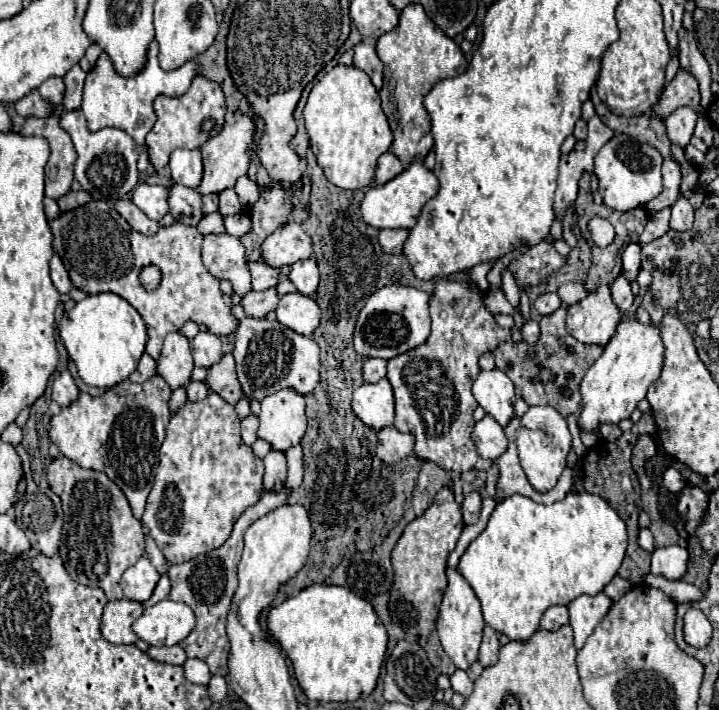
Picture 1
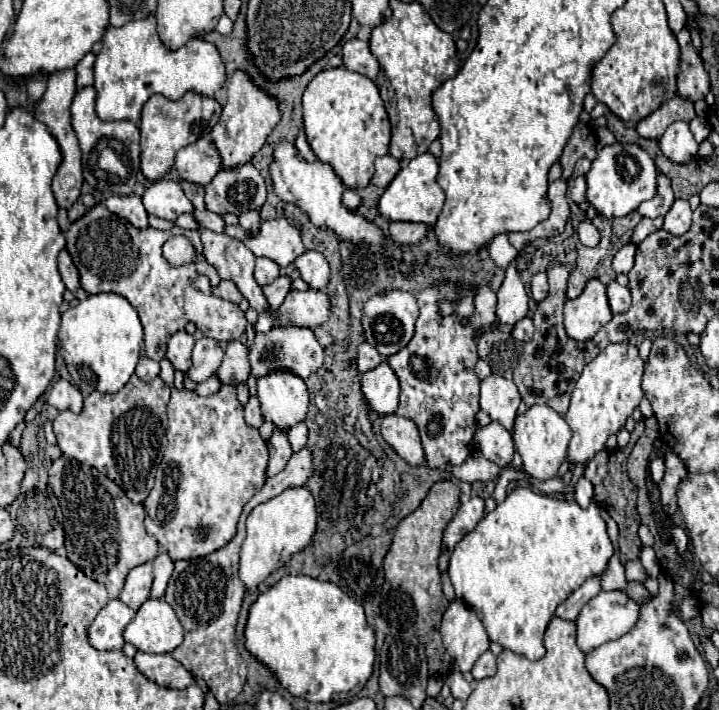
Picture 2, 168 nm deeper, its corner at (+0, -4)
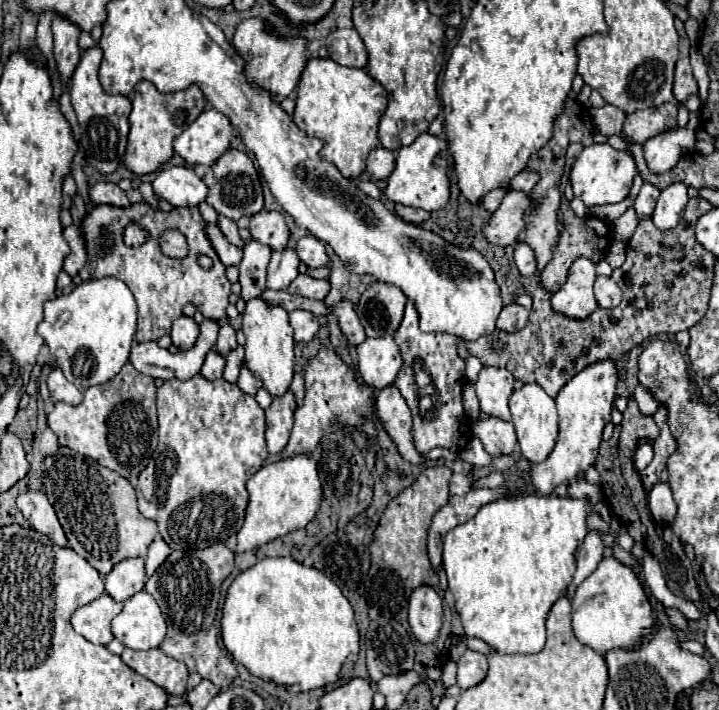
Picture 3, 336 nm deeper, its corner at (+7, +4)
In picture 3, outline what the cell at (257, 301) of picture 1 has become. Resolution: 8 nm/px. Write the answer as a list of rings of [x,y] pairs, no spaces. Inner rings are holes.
[[[294,250],[272,252],[272,260],[268,264],[268,280],[266,286],[270,290],[286,290],[288,284],[298,276],[298,256]]]

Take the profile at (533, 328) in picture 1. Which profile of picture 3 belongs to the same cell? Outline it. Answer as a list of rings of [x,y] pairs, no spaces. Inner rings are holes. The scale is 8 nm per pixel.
[[[508,304],[502,308],[500,316],[498,316],[498,328],[504,330],[504,332],[518,332],[520,328],[526,326],[528,322],[528,310],[524,306],[518,306],[518,304]]]

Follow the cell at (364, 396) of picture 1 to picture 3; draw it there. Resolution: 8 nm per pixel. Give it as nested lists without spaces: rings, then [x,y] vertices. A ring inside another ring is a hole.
[[[392,336],[372,340],[366,338],[358,352],[358,374],[360,378],[374,390],[382,390],[386,386],[392,386],[402,360],[400,352],[396,348],[396,342]]]

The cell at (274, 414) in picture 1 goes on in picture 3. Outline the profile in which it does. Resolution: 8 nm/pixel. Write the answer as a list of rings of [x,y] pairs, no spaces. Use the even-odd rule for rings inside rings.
[[[248,300],[246,312],[242,316],[242,332],[246,336],[246,366],[262,380],[262,388],[272,396],[284,396],[294,378],[294,340],[292,326],[288,322],[286,310],[278,306],[268,306],[264,300]]]

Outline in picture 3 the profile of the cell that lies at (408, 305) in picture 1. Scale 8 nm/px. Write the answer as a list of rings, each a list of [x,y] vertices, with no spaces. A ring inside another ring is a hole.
[[[376,282],[362,296],[356,314],[366,328],[368,338],[392,336],[404,316],[406,296],[398,286]]]

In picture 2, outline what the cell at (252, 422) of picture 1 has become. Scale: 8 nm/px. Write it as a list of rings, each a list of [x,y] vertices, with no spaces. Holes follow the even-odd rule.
[[[249,396],[249,402],[245,404],[245,420],[247,424],[259,428],[263,424],[263,414],[261,414],[261,404],[257,396]]]

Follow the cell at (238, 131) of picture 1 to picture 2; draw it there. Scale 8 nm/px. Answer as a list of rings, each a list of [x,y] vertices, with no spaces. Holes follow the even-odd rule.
[[[235,70],[227,80],[227,104],[223,106],[221,118],[211,130],[211,138],[221,154],[223,168],[233,168],[249,162],[265,144],[271,130],[281,120],[279,100],[267,94],[263,88],[251,82],[243,70]]]

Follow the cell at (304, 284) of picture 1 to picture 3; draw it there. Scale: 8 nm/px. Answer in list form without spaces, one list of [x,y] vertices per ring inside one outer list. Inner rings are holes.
[[[314,236],[300,238],[296,244],[296,254],[298,254],[300,262],[304,262],[308,268],[324,268],[328,264],[324,244]]]

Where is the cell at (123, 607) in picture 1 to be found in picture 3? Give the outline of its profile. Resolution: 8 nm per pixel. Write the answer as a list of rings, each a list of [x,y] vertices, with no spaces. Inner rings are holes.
[[[102,594],[94,602],[78,608],[72,614],[70,622],[80,636],[90,640],[92,644],[106,646],[114,638],[110,632],[110,622],[120,610],[122,610],[120,602],[112,600],[108,594]]]

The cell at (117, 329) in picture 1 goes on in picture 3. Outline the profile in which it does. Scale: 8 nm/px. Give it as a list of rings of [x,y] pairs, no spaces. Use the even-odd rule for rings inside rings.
[[[100,278],[90,280],[80,286],[76,286],[68,296],[58,296],[54,300],[48,300],[44,304],[44,322],[38,326],[38,334],[46,340],[56,364],[62,368],[66,380],[70,380],[76,388],[86,390],[90,386],[98,386],[108,382],[112,376],[116,376],[122,366],[128,362],[130,356],[130,344],[136,334],[136,300],[128,286],[116,278]]]

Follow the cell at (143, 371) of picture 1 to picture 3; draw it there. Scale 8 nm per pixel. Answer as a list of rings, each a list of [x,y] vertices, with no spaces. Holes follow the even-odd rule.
[[[204,320],[200,324],[200,334],[196,338],[196,344],[184,352],[176,352],[176,354],[170,354],[168,350],[160,348],[156,342],[144,342],[144,344],[138,344],[134,342],[132,344],[132,352],[130,352],[130,362],[134,364],[134,368],[142,374],[148,374],[152,378],[162,378],[162,380],[170,380],[170,378],[178,378],[178,380],[188,380],[192,376],[196,376],[204,364],[204,358],[210,350],[214,350],[216,346],[216,336],[218,336],[218,330],[220,326],[212,320]]]

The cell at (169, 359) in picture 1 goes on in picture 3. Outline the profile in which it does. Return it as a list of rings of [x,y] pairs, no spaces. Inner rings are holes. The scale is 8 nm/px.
[[[180,316],[172,322],[170,338],[178,350],[188,350],[196,342],[196,336],[198,336],[198,324],[192,318]]]

